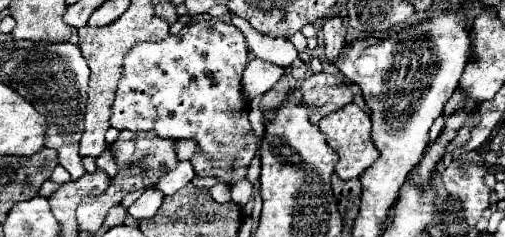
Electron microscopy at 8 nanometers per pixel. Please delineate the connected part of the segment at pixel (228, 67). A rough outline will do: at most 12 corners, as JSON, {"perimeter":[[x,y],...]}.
{"perimeter":[[196,22],[124,58],[110,126],[190,138],[198,176],[258,152],[248,46]]}

